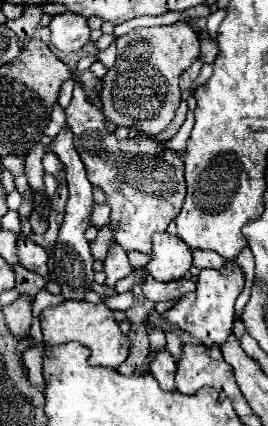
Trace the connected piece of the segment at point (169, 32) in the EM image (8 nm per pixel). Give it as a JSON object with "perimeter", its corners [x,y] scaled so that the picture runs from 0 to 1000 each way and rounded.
{"perimeter":[[[653,54],[623,63],[504,68],[437,96],[437,143],[377,185],[369,237],[392,275],[429,298],[504,303],[541,317],[608,312],[653,275],[675,237],[668,181],[735,138],[743,92],[713,59]]]}

